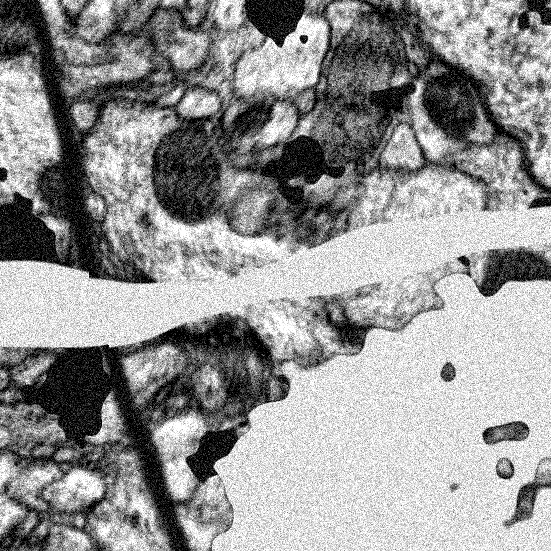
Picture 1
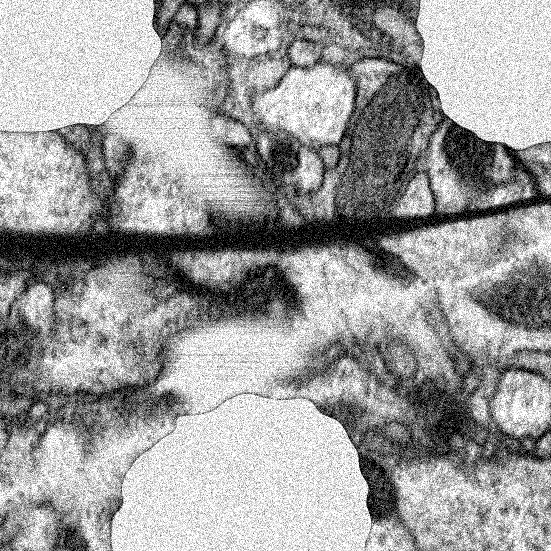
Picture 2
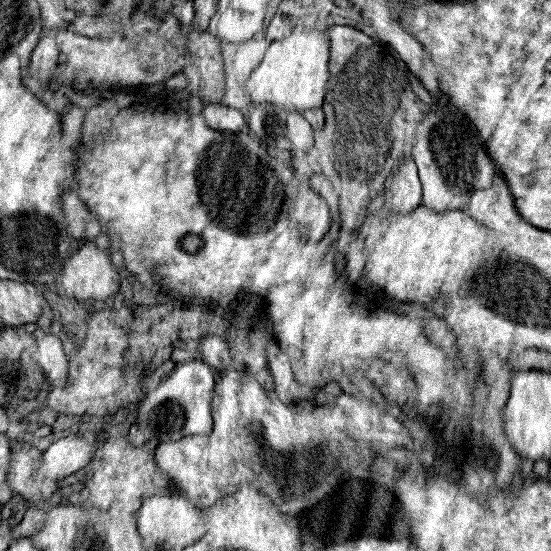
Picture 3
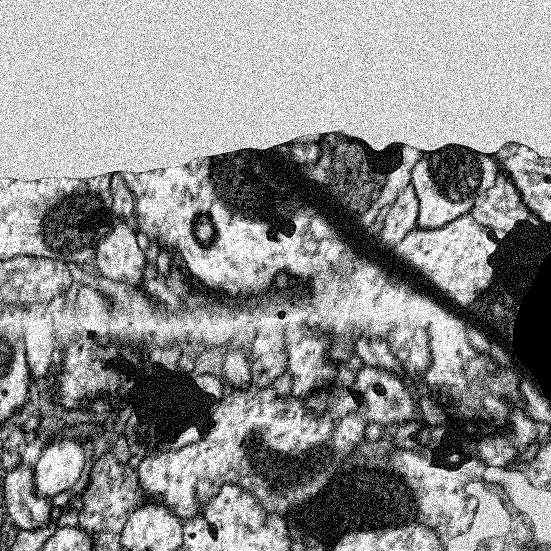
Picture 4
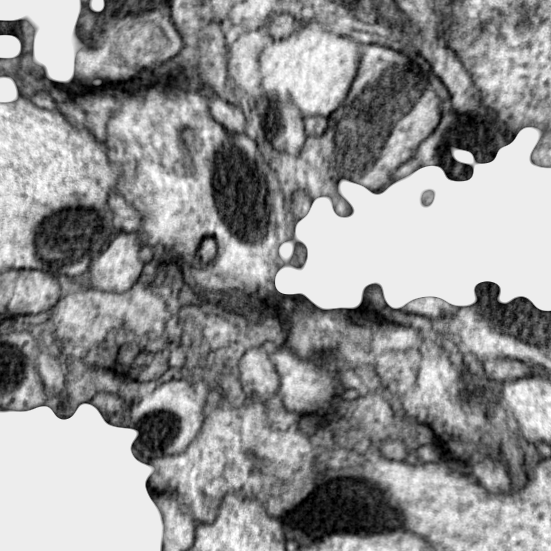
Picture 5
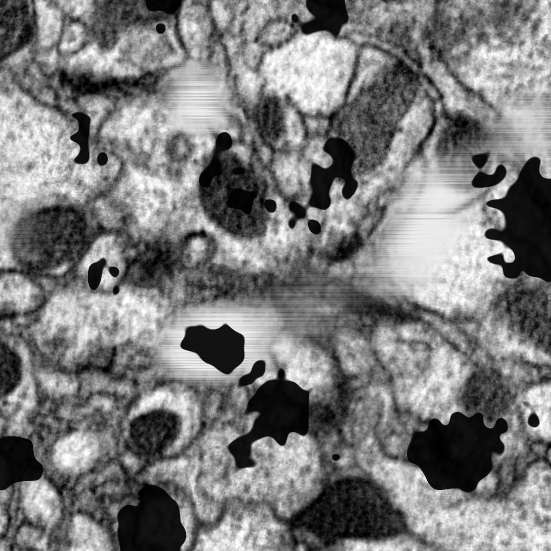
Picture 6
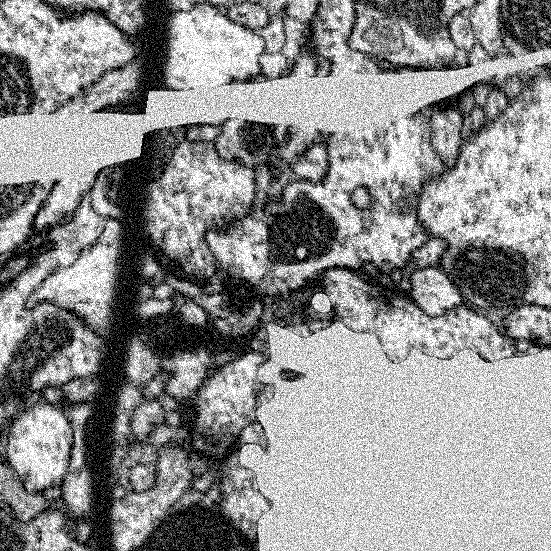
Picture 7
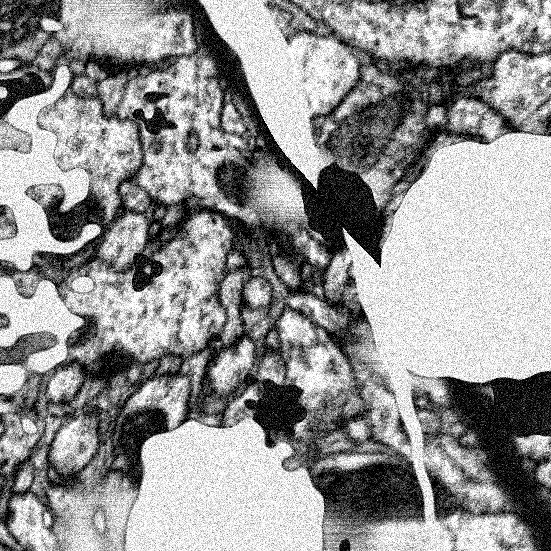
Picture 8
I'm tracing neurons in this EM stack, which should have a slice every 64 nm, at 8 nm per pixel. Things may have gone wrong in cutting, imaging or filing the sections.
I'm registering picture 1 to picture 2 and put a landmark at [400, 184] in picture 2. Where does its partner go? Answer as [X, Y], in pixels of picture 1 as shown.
[385, 131]

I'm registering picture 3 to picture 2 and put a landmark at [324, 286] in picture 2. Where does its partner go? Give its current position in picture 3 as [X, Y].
[301, 328]

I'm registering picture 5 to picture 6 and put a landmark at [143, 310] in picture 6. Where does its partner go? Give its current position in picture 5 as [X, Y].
[151, 309]

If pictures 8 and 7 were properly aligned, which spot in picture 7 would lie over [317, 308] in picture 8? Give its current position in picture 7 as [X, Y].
[220, 348]

